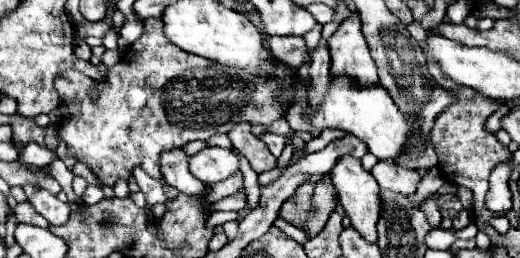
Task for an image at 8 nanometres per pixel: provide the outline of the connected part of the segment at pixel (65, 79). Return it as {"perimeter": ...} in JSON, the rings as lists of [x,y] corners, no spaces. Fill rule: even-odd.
{"perimeter":[[[145,19],[141,37],[129,45],[123,59],[109,67],[105,81],[93,81],[91,77],[67,69],[57,75],[55,87],[61,95],[61,137],[63,141],[77,149],[77,159],[85,163],[105,185],[113,187],[117,179],[127,179],[135,165],[141,165],[151,177],[161,177],[159,173],[159,155],[173,147],[183,147],[189,141],[203,139],[207,141],[213,135],[229,133],[235,123],[263,125],[269,127],[273,121],[285,115],[283,105],[277,101],[281,95],[283,83],[275,79],[263,79],[263,75],[249,73],[243,69],[223,67],[203,59],[199,55],[187,55],[169,43],[163,35],[161,19]],[[97,93],[97,99],[91,95]]]}

